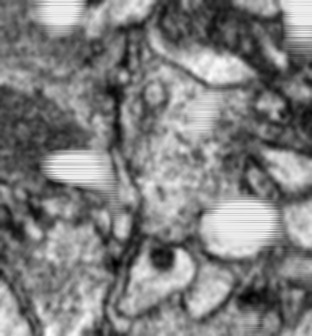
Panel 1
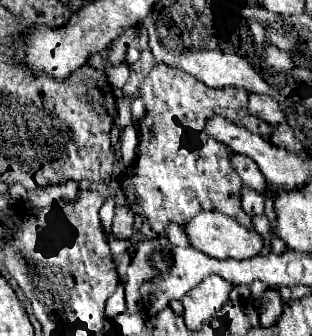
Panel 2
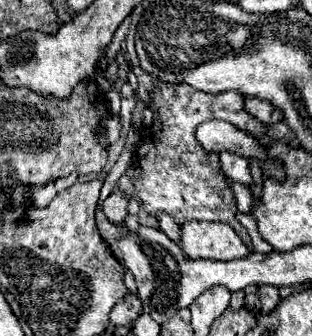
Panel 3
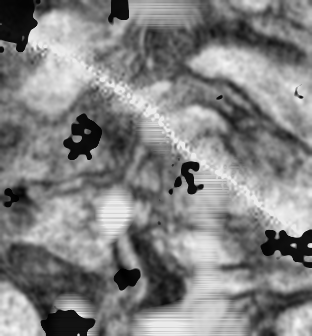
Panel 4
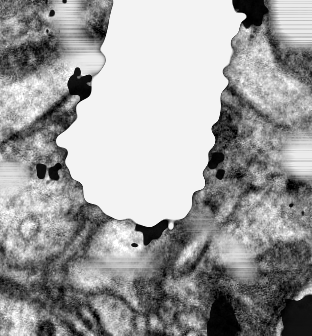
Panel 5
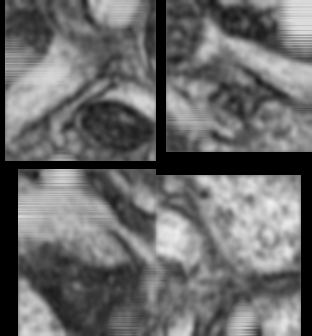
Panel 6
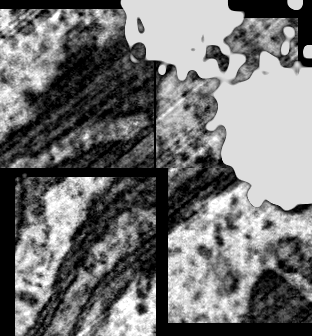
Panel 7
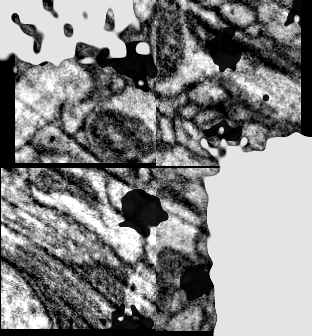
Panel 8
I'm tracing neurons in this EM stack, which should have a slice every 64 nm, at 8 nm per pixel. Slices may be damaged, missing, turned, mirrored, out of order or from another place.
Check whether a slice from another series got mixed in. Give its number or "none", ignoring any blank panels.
7

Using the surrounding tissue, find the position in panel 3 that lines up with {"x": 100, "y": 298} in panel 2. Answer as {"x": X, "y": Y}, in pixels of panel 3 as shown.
{"x": 106, "y": 296}

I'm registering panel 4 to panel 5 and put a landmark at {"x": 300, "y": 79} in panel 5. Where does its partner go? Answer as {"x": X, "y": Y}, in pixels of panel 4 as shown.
{"x": 18, "y": 84}

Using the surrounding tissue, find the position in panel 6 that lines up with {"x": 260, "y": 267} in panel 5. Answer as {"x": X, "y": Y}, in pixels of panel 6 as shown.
{"x": 78, "y": 270}

